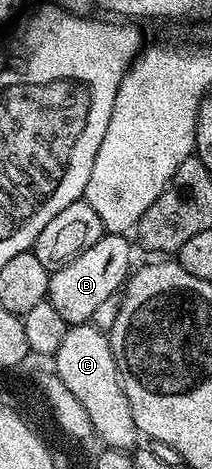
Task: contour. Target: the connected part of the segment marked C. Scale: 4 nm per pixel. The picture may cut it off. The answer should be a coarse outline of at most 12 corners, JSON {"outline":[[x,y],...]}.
{"outline":[[69,326],[56,375],[92,433],[131,451],[138,431],[108,335]]}

